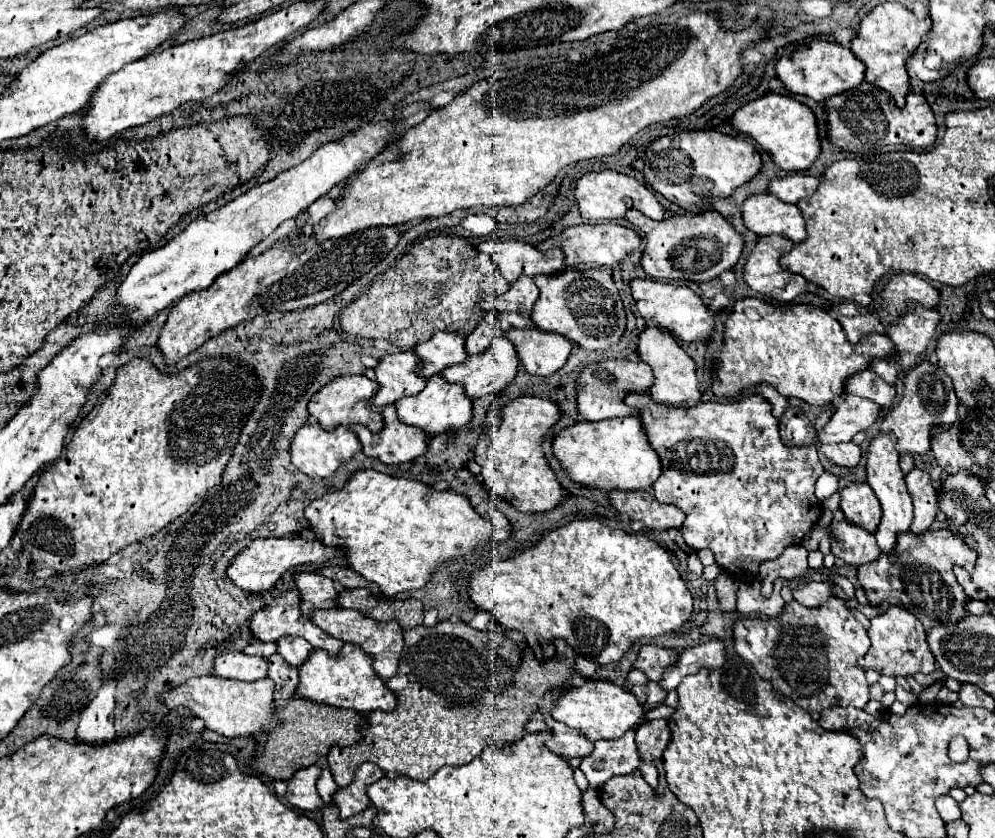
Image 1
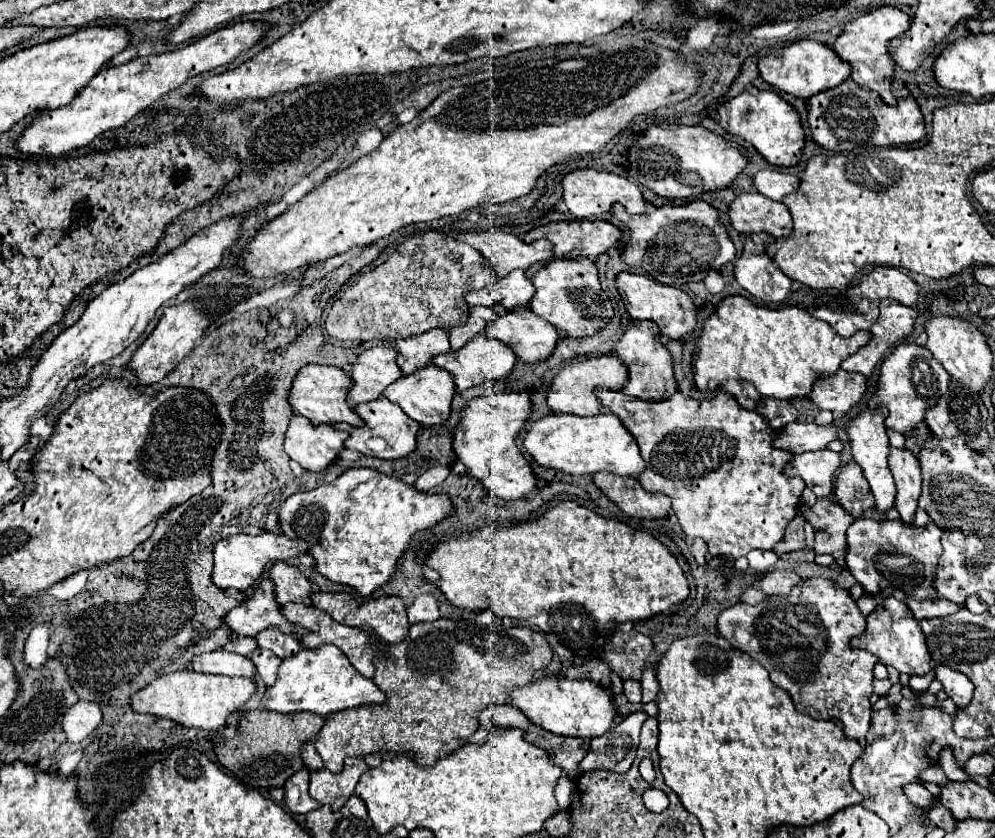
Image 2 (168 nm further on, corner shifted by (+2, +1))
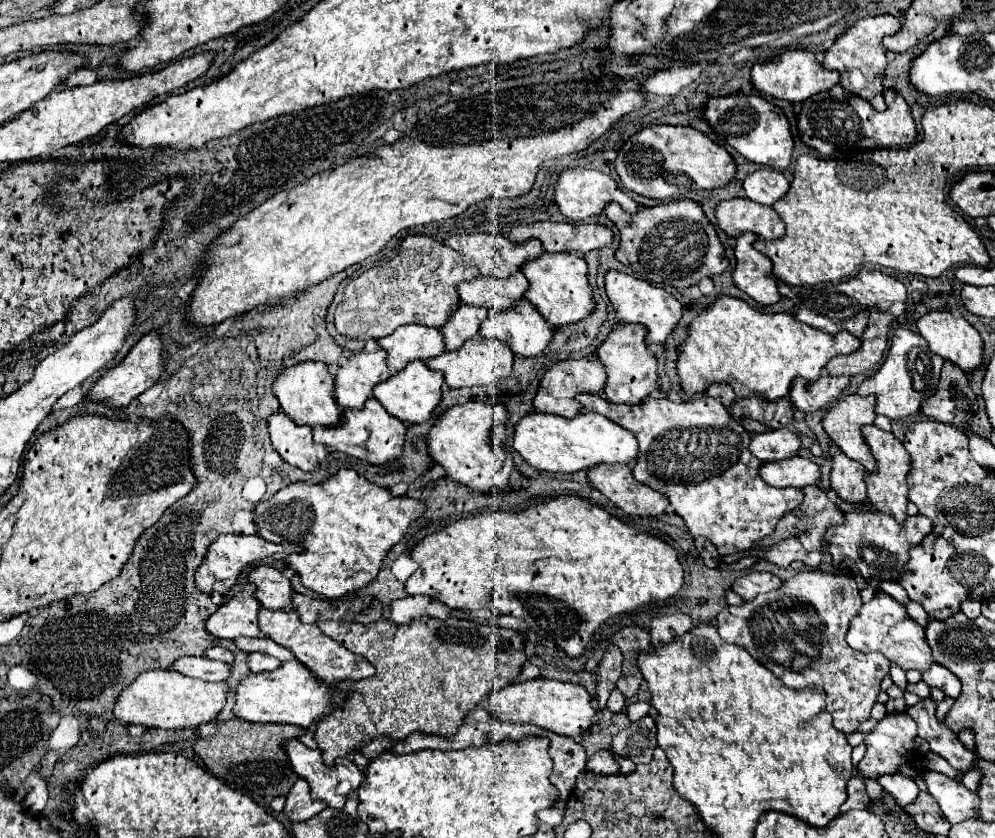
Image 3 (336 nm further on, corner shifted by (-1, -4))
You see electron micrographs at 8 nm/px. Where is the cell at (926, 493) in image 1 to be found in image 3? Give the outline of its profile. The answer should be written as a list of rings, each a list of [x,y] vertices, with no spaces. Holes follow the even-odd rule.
[[[865,426],[863,428],[863,436],[879,464],[879,472],[877,474],[867,474],[865,482],[867,482],[867,494],[869,494],[869,502],[873,502],[873,506],[881,512],[889,512],[897,522],[905,522],[907,518],[907,474],[909,474],[909,454],[905,452],[905,446],[891,434],[885,430],[879,430],[877,426]]]

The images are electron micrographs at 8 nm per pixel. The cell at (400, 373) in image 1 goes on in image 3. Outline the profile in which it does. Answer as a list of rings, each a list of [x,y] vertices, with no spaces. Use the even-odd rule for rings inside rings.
[[[377,348],[375,352],[357,352],[349,358],[345,366],[339,368],[335,374],[335,400],[341,408],[363,408],[365,400],[373,396],[373,388],[387,380],[391,376],[387,368],[387,352],[383,348]]]

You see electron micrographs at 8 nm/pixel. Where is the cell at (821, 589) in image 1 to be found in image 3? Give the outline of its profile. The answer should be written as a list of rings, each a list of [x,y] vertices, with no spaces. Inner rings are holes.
[[[749,572],[749,574],[745,574],[745,576],[735,580],[733,590],[743,600],[753,600],[761,592],[771,592],[771,590],[781,588],[781,584],[783,584],[783,580],[779,576],[775,576],[775,574],[769,574],[769,572]]]

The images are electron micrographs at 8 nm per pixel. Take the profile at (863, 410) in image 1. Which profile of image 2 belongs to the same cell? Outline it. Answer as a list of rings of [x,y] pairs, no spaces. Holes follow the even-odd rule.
[[[788,423],[782,431],[778,431],[774,439],[774,447],[788,451],[792,455],[804,451],[818,451],[824,449],[830,441],[836,439],[836,427],[820,427],[814,423]]]

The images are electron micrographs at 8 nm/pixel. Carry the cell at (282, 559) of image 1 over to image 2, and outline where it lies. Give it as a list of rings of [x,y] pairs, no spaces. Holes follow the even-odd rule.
[[[264,531],[260,535],[230,535],[224,537],[214,545],[214,571],[212,571],[212,583],[218,585],[220,589],[234,587],[238,591],[246,591],[256,583],[256,579],[262,575],[262,571],[276,563],[276,561],[286,561],[290,557],[296,557],[300,553],[306,553],[308,545],[302,543],[302,539],[286,539],[284,535],[276,535],[270,531]]]

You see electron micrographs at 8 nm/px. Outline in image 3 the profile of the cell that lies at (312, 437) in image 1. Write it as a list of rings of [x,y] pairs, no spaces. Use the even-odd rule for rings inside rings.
[[[283,412],[269,418],[269,434],[281,458],[303,472],[313,472],[329,456],[329,448],[313,440],[313,428],[295,424]]]

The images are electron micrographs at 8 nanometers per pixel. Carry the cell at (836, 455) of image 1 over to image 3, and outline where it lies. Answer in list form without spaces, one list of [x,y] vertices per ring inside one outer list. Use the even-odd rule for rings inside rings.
[[[793,456],[789,460],[765,462],[761,466],[761,478],[775,488],[817,486],[821,480],[821,468],[805,458]]]

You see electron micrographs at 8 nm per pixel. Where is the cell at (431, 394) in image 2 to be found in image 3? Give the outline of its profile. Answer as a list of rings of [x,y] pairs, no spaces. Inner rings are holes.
[[[415,360],[415,362],[407,364],[399,374],[395,374],[389,380],[377,384],[375,390],[373,390],[373,396],[383,404],[383,408],[389,414],[393,414],[395,418],[399,418],[401,422],[421,424],[425,420],[431,420],[433,410],[441,402],[441,396],[443,396],[443,380],[445,378],[441,376],[441,372],[433,372],[431,368],[427,368],[425,362]]]

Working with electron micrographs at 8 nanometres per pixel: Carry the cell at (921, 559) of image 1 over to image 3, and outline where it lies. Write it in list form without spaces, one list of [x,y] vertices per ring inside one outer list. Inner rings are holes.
[[[847,512],[845,524],[833,526],[825,532],[825,540],[829,542],[829,554],[833,556],[835,564],[853,560],[861,572],[863,578],[871,580],[891,580],[897,582],[899,574],[903,572],[905,564],[909,562],[909,548],[921,544],[929,532],[933,532],[933,524],[927,516],[915,516],[907,518],[903,524],[897,524],[893,516],[885,512]]]

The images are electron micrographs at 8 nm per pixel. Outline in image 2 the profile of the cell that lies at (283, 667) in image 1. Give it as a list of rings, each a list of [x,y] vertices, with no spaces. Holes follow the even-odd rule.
[[[256,649],[256,651],[250,655],[250,661],[256,665],[256,671],[258,671],[258,675],[264,679],[266,685],[274,683],[276,671],[278,671],[282,659],[278,659],[278,657],[276,657],[272,651],[268,651],[268,649]]]

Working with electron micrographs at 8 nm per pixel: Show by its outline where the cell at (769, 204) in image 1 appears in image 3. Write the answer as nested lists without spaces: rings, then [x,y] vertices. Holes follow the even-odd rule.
[[[733,198],[725,200],[717,206],[717,222],[719,228],[727,236],[741,236],[745,232],[753,232],[765,240],[777,240],[785,234],[785,222],[773,212],[771,206],[761,206],[751,202],[749,198]]]

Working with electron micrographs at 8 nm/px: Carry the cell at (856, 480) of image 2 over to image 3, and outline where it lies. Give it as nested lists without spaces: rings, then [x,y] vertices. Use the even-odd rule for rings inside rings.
[[[831,448],[833,458],[833,470],[831,470],[831,488],[837,492],[837,496],[849,504],[861,504],[867,500],[867,484],[865,474],[867,470],[847,458],[839,448]]]

